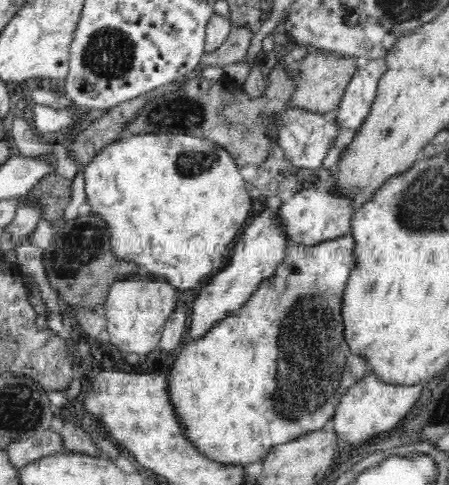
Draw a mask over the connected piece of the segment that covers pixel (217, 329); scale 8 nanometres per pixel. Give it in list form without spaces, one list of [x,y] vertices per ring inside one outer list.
[[[344,234],[332,238],[316,246],[306,243],[290,243],[286,250],[286,258],[276,268],[276,272],[266,281],[262,281],[248,300],[233,315],[217,320],[201,337],[188,341],[178,352],[170,368],[171,397],[176,405],[176,413],[186,427],[188,439],[200,448],[203,454],[221,463],[240,463],[248,465],[267,456],[273,447],[292,442],[301,434],[321,429],[328,419],[332,419],[341,398],[347,390],[356,384],[370,370],[366,355],[354,354],[344,336],[344,290],[347,289],[351,272],[358,268],[359,258],[356,257],[356,238],[354,234]]]

